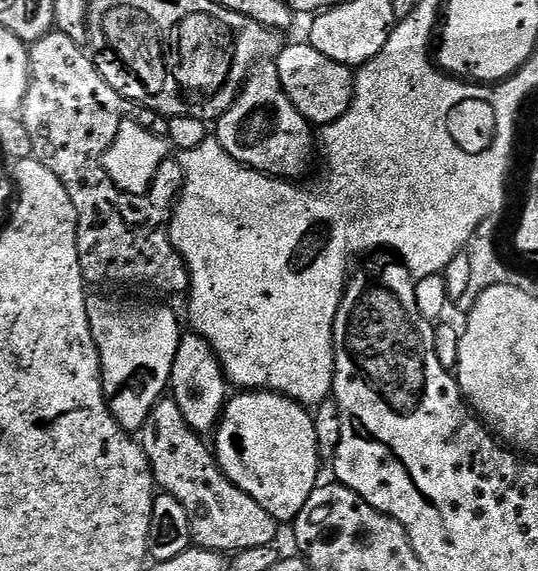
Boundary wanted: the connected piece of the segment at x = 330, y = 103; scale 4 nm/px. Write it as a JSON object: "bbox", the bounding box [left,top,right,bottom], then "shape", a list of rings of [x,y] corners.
{"bbox":[275,42,354,126],"shape":[[[307,42],[301,44],[286,43],[281,53],[275,57],[279,82],[291,98],[295,110],[314,126],[324,126],[343,118],[353,101],[354,69],[346,64],[331,62],[327,54],[319,54]]]}

